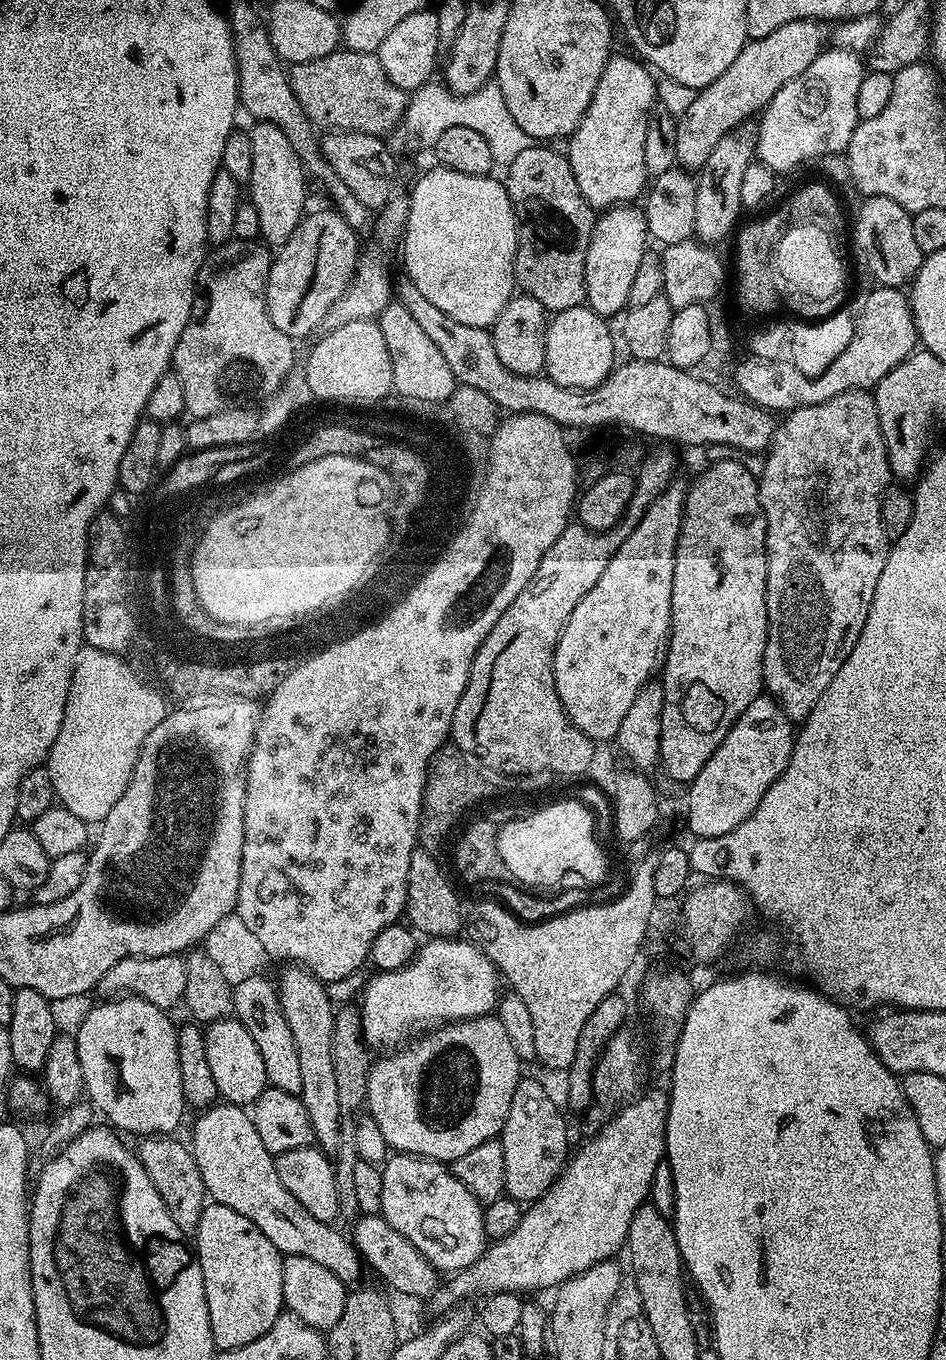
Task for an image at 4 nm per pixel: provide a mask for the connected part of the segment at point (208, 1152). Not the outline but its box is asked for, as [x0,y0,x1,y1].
[190,1102,362,1286]

